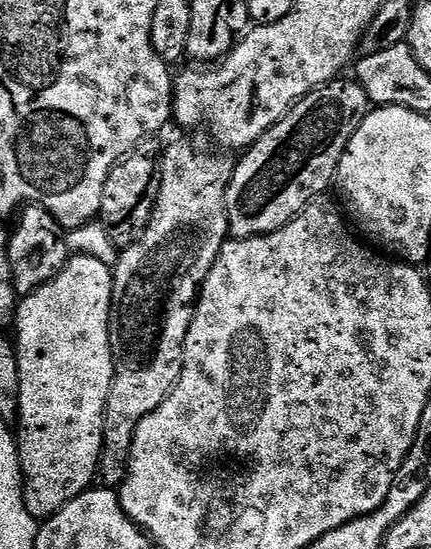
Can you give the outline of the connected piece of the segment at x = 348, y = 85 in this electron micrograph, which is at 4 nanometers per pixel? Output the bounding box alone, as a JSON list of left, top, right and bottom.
[227,77,373,239]

